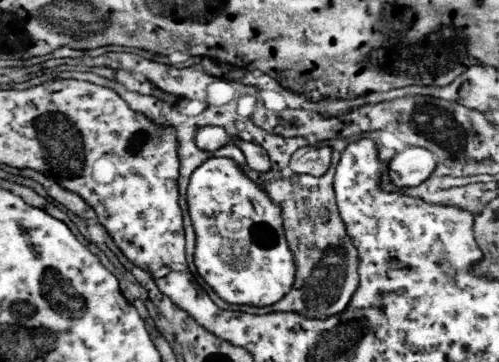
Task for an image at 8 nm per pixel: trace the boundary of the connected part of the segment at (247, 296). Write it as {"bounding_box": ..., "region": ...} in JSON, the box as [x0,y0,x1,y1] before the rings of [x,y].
{"bounding_box":[186,158,296,308],"region":[[[210,158],[196,168],[186,196],[196,232],[194,264],[224,302],[264,308],[290,292],[296,266],[286,244],[280,208],[230,158]]]}

